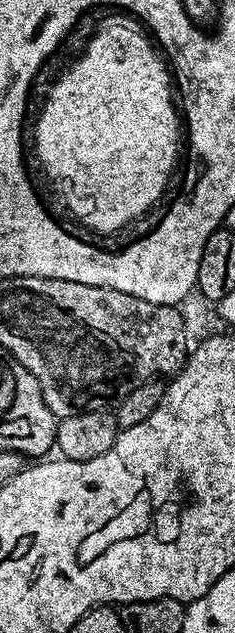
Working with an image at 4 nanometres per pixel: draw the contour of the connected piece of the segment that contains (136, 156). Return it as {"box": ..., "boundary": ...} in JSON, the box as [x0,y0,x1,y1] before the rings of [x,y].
{"box":[35,25,178,233],"boundary":[[[121,25],[105,29],[62,73],[43,97],[41,130],[35,134],[37,157],[74,219],[97,233],[113,233],[143,216],[160,199],[169,176],[178,168],[173,162],[175,89],[165,82],[165,69],[149,53],[149,45],[133,29],[121,29]]]}

